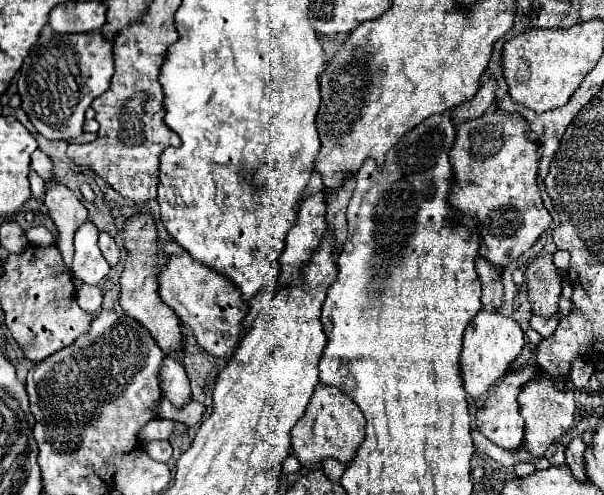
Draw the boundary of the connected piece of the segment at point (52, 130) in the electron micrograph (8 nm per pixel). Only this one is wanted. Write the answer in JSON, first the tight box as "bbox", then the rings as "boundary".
{"bbox":[19,29,113,141],"boundary":[[[101,29],[91,33],[53,33],[45,43],[37,43],[25,59],[25,65],[19,69],[19,95],[21,109],[27,113],[35,129],[47,139],[65,141],[69,137],[83,135],[85,109],[91,101],[109,89],[109,81],[113,75],[113,39],[103,37]]]}

